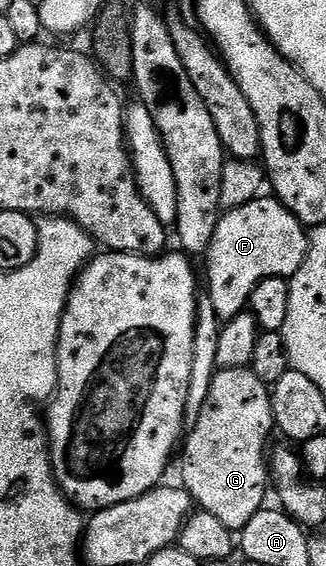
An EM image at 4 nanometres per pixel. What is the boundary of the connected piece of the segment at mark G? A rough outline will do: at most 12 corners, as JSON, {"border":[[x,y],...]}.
{"border":[[224,368],[184,440],[181,487],[238,534],[261,512],[271,389]]}

